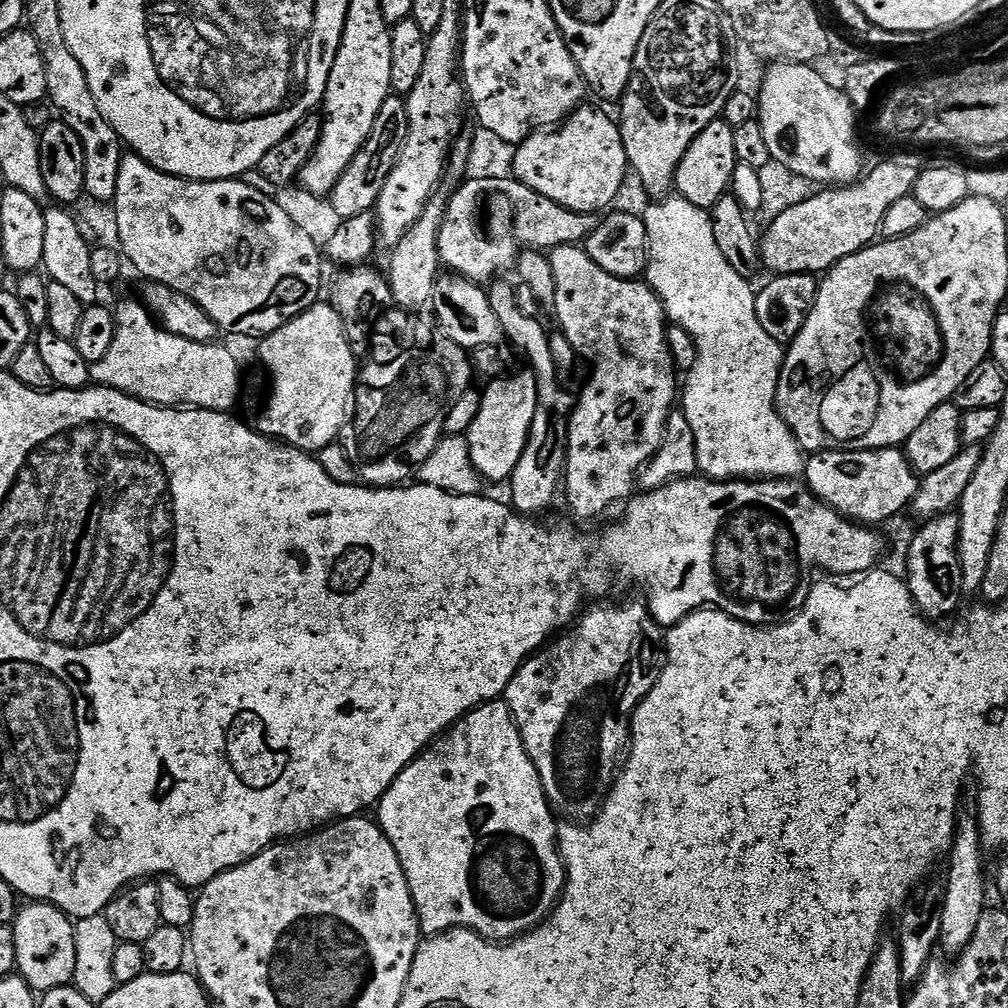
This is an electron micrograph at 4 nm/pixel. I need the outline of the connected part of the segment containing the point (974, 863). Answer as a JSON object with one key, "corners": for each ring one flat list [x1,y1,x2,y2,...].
{"corners":[[961,815,956,825,956,837,952,840,952,851,946,858,948,881,942,884,939,945,945,957,955,958,970,946,974,930,978,930,978,922,982,922,982,914,986,911,987,904,984,903,988,900,988,892,984,889,983,851,977,817]]}

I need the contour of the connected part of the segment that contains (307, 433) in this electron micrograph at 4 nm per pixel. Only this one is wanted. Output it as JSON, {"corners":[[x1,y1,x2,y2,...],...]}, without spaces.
{"corners":[[331,302,311,304,293,320,287,320,281,328,263,337,259,344,260,360,268,371,268,401,260,416,259,432,309,454,319,454,326,446,337,443,344,423,350,420,350,405,358,387,358,363,352,357,352,348,348,345,351,343,344,335,344,324,336,307]]}

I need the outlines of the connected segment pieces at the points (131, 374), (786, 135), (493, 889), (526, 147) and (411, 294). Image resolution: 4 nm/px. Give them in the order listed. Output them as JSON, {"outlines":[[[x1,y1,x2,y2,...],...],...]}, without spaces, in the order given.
{"outlines":[[[139,299,124,300,120,305,114,308,116,319,116,333,114,334,113,344,106,350,106,356,101,361,92,364,92,380,97,385,113,388,119,392,125,392,128,396,133,396,139,400,145,400,148,404,159,404,161,406,187,406,190,408,208,408,211,412,231,413,232,407,240,400,240,364,227,352,224,348,219,348,219,343,199,344,198,342,190,342,186,338,178,338,174,334,170,334,166,329,160,327,159,323,154,319,151,312,144,307]],[[776,62,771,65,772,68,764,76,764,81,760,84,758,91,758,119,762,126,762,135,766,138,766,146,770,146,770,154,773,160,782,162,787,169,792,170,794,174,802,175,803,178,813,179,814,182,820,182,825,186,851,186,861,179,862,168,860,172,860,148,856,145,856,115,857,109,840,88,836,89,826,77,820,72,815,72,812,64,794,64,791,62]],[[487,700,485,704,479,704,460,717,447,732,433,740,416,759,404,767,398,778,394,778,394,782,384,791,378,811,380,828,386,838,390,838,398,854,398,862,402,862,402,870,406,874,406,882,410,886,412,901,420,919,420,930,425,937,437,936,452,928,471,928,488,940,507,942,532,931,552,915,552,909,556,907,564,890,564,860,560,857,558,847,558,820,546,798,538,770,530,754,526,754,526,746,512,717,512,711,508,709,507,700]],[[588,107,577,108,567,120,551,130,533,132,527,136,515,149,511,175,566,210,598,214,617,203,619,190,630,167,626,146,622,146,619,123,613,117,611,120,602,109]],[[435,195,423,208,418,222,411,227,390,253,390,264,386,267,386,279,391,286,393,303,404,310,418,310,431,301,436,281,440,276,441,260,438,252,438,234,446,210,445,197]]]}

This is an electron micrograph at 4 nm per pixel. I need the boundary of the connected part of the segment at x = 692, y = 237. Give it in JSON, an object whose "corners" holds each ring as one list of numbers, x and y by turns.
{"corners":[[669,194,650,203,642,217,648,235,648,267,646,269,646,283,655,292,656,297,662,302,664,315,673,325,688,332,690,338,696,343,696,365,687,373,688,389,682,392,682,411,687,414,690,428,694,430,696,443,696,467,699,475,709,480,794,480,804,475,806,453,798,438,790,430,790,426,780,416,780,409,776,406,776,391,780,385,780,371,784,369,785,349,766,330,762,330,762,322,758,322,756,313,756,292,746,277,738,274,730,266,722,251,714,240,714,226,711,215,705,209,694,206,694,202,686,202,679,194]]}

